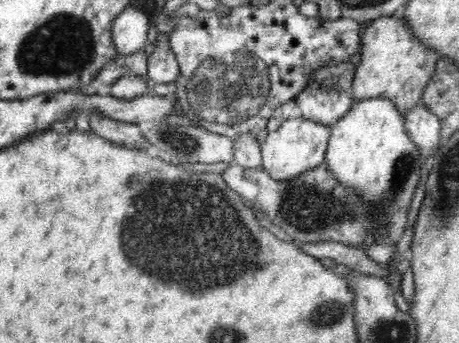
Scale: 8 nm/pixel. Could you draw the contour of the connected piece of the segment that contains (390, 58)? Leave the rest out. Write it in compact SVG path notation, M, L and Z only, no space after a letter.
M399 16L371 21L361 34L361 61L356 64L349 94L353 104L370 99L385 98L395 103L401 117L408 110L422 104L422 96L438 64L437 51L421 45L412 36L406 22Z

